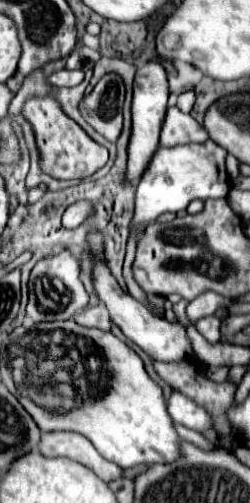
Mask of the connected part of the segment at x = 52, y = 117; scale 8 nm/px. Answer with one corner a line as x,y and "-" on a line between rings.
49,95
31,97
26,100
24,116
32,122
38,148
42,154
42,170
54,178
86,178
92,176
98,168
108,162
108,150
96,144
74,120
70,120
62,110
60,104

